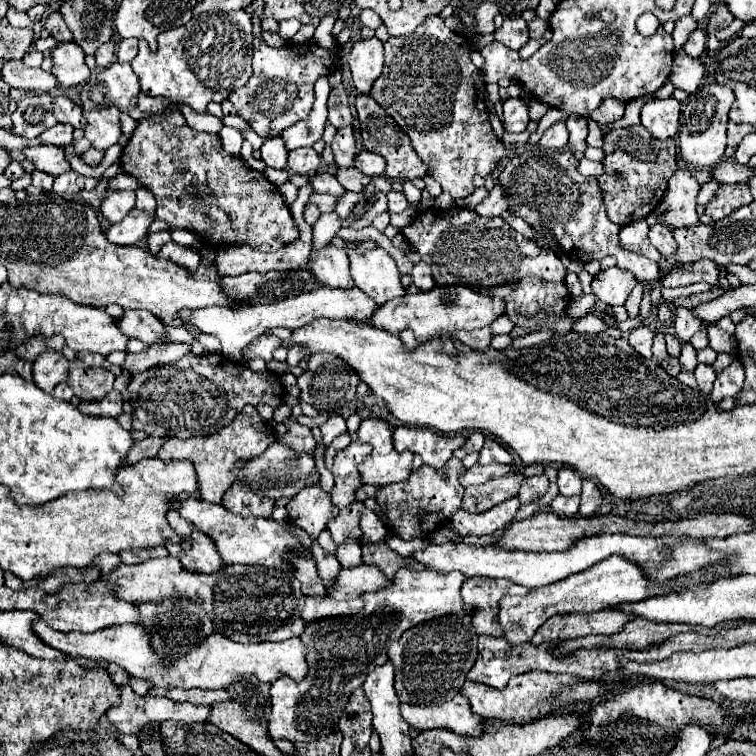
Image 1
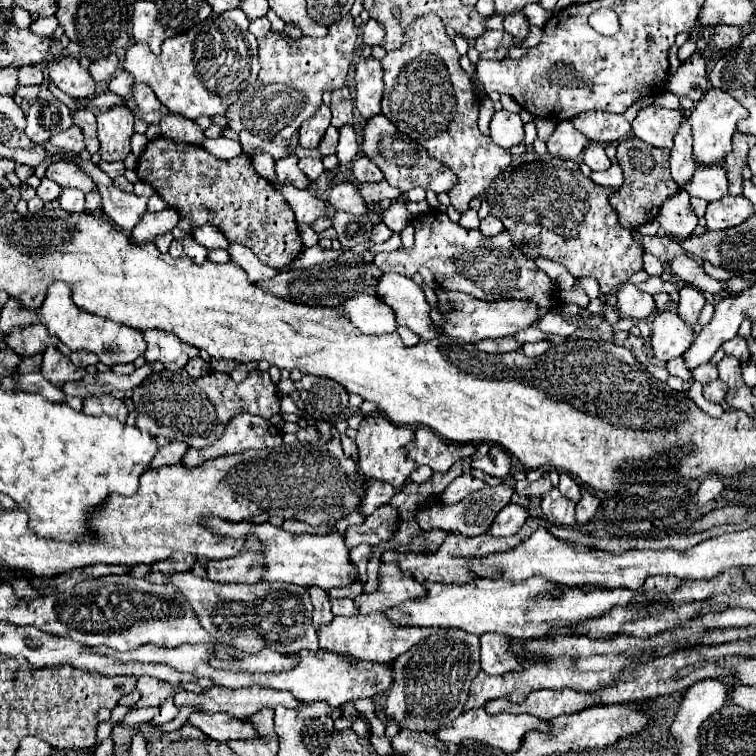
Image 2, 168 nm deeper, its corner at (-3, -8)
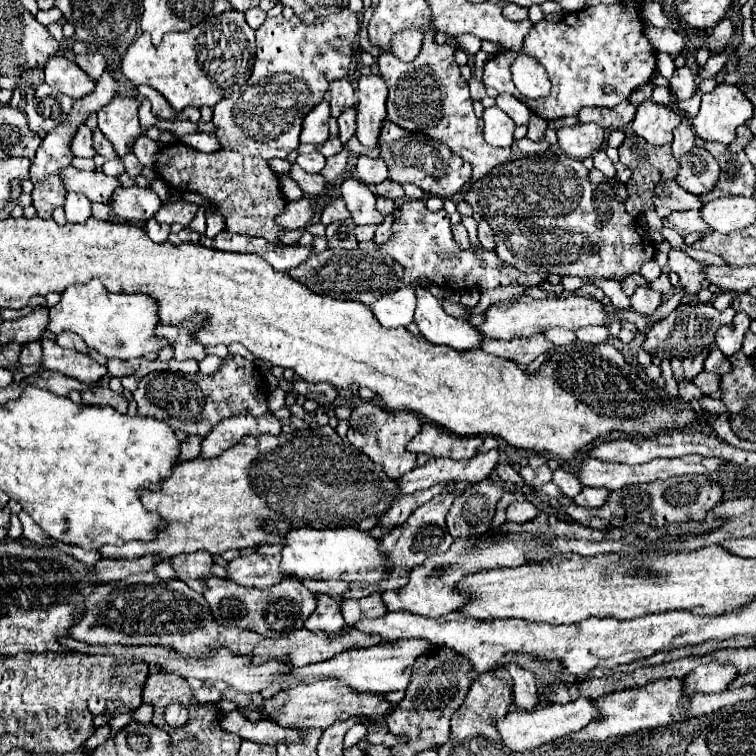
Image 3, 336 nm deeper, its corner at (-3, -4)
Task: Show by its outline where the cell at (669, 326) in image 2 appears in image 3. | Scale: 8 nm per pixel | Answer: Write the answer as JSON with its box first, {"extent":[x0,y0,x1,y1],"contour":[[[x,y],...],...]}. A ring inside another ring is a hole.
{"extent":[644,300,736,358],"contour":[[[694,300],[692,304],[680,304],[676,310],[672,310],[672,314],[668,314],[666,318],[654,322],[654,326],[650,328],[650,332],[646,334],[644,340],[644,348],[658,358],[674,358],[674,356],[692,356],[696,352],[702,352],[706,346],[710,346],[714,342],[714,334],[720,326],[730,324],[734,318],[736,310],[732,306],[728,306],[724,312],[716,310],[710,302],[702,304],[698,300]]]}

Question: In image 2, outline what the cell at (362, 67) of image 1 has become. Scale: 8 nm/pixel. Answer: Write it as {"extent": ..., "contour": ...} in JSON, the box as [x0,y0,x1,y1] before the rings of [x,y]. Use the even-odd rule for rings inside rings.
{"extent":[356,56,382,120],"contour":[[[372,56],[360,60],[356,68],[356,108],[364,120],[380,114],[380,100],[382,100],[382,66]]]}

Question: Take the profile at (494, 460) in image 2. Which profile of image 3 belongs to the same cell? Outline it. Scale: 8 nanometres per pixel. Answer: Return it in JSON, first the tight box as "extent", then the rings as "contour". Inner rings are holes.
{"extent":[496,460,522,484],"contour":[[[504,460],[496,466],[496,474],[502,478],[502,482],[512,482],[512,484],[520,484],[522,482],[518,472],[508,462],[504,462]]]}

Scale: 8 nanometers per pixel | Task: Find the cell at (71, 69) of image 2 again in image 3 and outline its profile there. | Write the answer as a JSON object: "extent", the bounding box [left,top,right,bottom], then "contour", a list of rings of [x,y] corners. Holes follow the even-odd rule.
{"extent":[44,56,94,100],"contour":[[[52,56],[52,60],[48,60],[44,66],[44,74],[46,84],[54,86],[58,92],[68,94],[74,100],[82,98],[94,88],[94,80],[66,56]]]}

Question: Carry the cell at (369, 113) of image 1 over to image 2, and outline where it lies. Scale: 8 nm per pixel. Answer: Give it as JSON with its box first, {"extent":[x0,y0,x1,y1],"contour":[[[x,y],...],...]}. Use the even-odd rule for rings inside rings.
{"extent":[362,114,458,194],"contour":[[[378,114],[374,118],[368,120],[368,124],[364,126],[364,142],[362,142],[364,154],[384,172],[386,182],[408,192],[416,186],[424,188],[424,190],[432,190],[436,194],[440,192],[448,192],[458,176],[444,164],[440,164],[438,160],[432,160],[428,156],[428,150],[420,144],[416,144],[414,140],[408,140],[406,134],[402,134],[386,116]]]}

